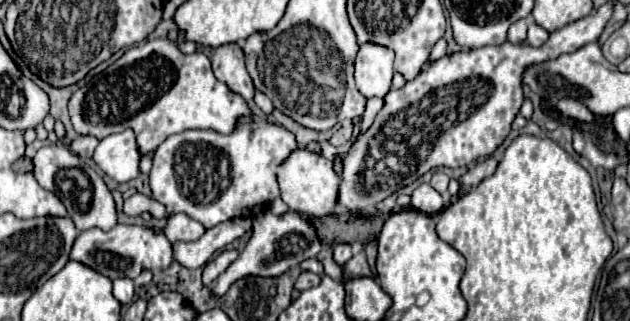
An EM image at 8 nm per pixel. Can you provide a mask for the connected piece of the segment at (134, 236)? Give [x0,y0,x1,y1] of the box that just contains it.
[72,224,174,280]

